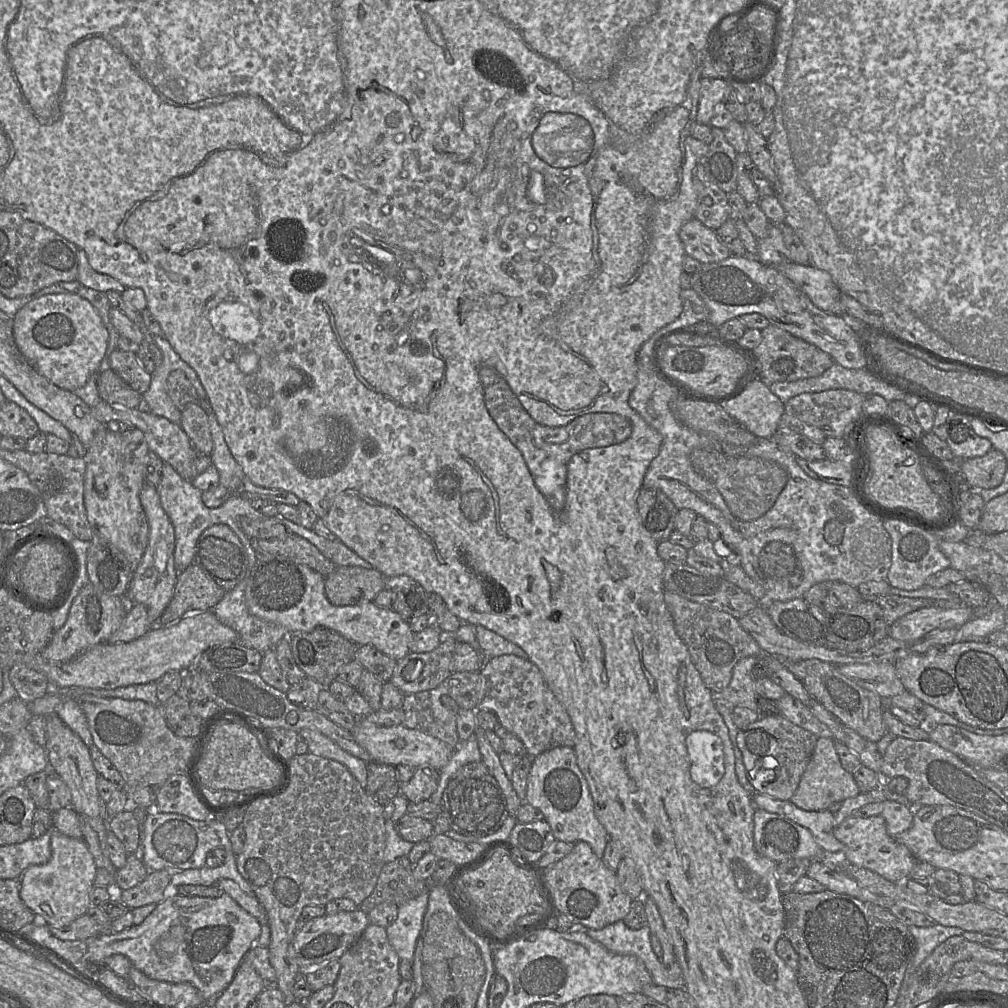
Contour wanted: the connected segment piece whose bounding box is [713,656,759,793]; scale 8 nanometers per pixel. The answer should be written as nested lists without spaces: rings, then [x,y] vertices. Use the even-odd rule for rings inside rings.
[[[754,656],[741,659],[733,669],[732,679],[728,687],[719,693],[713,692],[715,707],[728,728],[729,738],[734,751],[737,779],[741,786],[749,793],[753,793],[754,788],[747,777],[742,754],[737,745],[737,733],[739,729],[732,719],[732,708],[742,706],[759,712],[759,707],[756,703],[758,695],[755,691],[755,678],[753,677],[755,663],[756,657]]]

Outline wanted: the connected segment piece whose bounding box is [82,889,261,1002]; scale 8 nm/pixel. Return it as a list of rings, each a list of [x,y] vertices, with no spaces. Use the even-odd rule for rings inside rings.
[[[171,889],[141,924],[119,933],[100,934],[89,940],[82,961],[103,964],[107,957],[122,954],[147,977],[169,983],[188,982],[200,991],[206,1002],[213,1001],[232,982],[241,961],[259,937],[261,925],[227,893],[209,898],[186,897],[174,891]],[[169,934],[181,944],[172,955],[161,949],[158,954],[155,943],[169,937]]]

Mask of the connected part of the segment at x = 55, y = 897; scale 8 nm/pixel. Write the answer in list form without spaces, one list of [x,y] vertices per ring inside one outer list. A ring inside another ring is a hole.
[[[54,828],[50,845],[49,861],[43,865],[28,867],[19,878],[19,895],[40,923],[46,923],[54,928],[63,928],[85,915],[91,906],[90,894],[94,888],[97,866],[82,838],[68,837]]]

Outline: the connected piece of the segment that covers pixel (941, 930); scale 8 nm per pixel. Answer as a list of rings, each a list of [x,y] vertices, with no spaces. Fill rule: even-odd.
[[[934,924],[929,927],[908,926],[909,932],[915,940],[915,955],[906,969],[907,976],[911,976],[932,951],[949,937],[960,936],[963,930],[957,927],[945,927]]]

